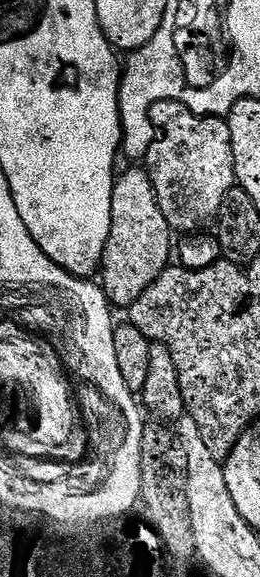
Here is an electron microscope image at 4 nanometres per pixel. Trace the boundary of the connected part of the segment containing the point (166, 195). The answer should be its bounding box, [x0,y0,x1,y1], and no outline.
[143,101,235,235]

